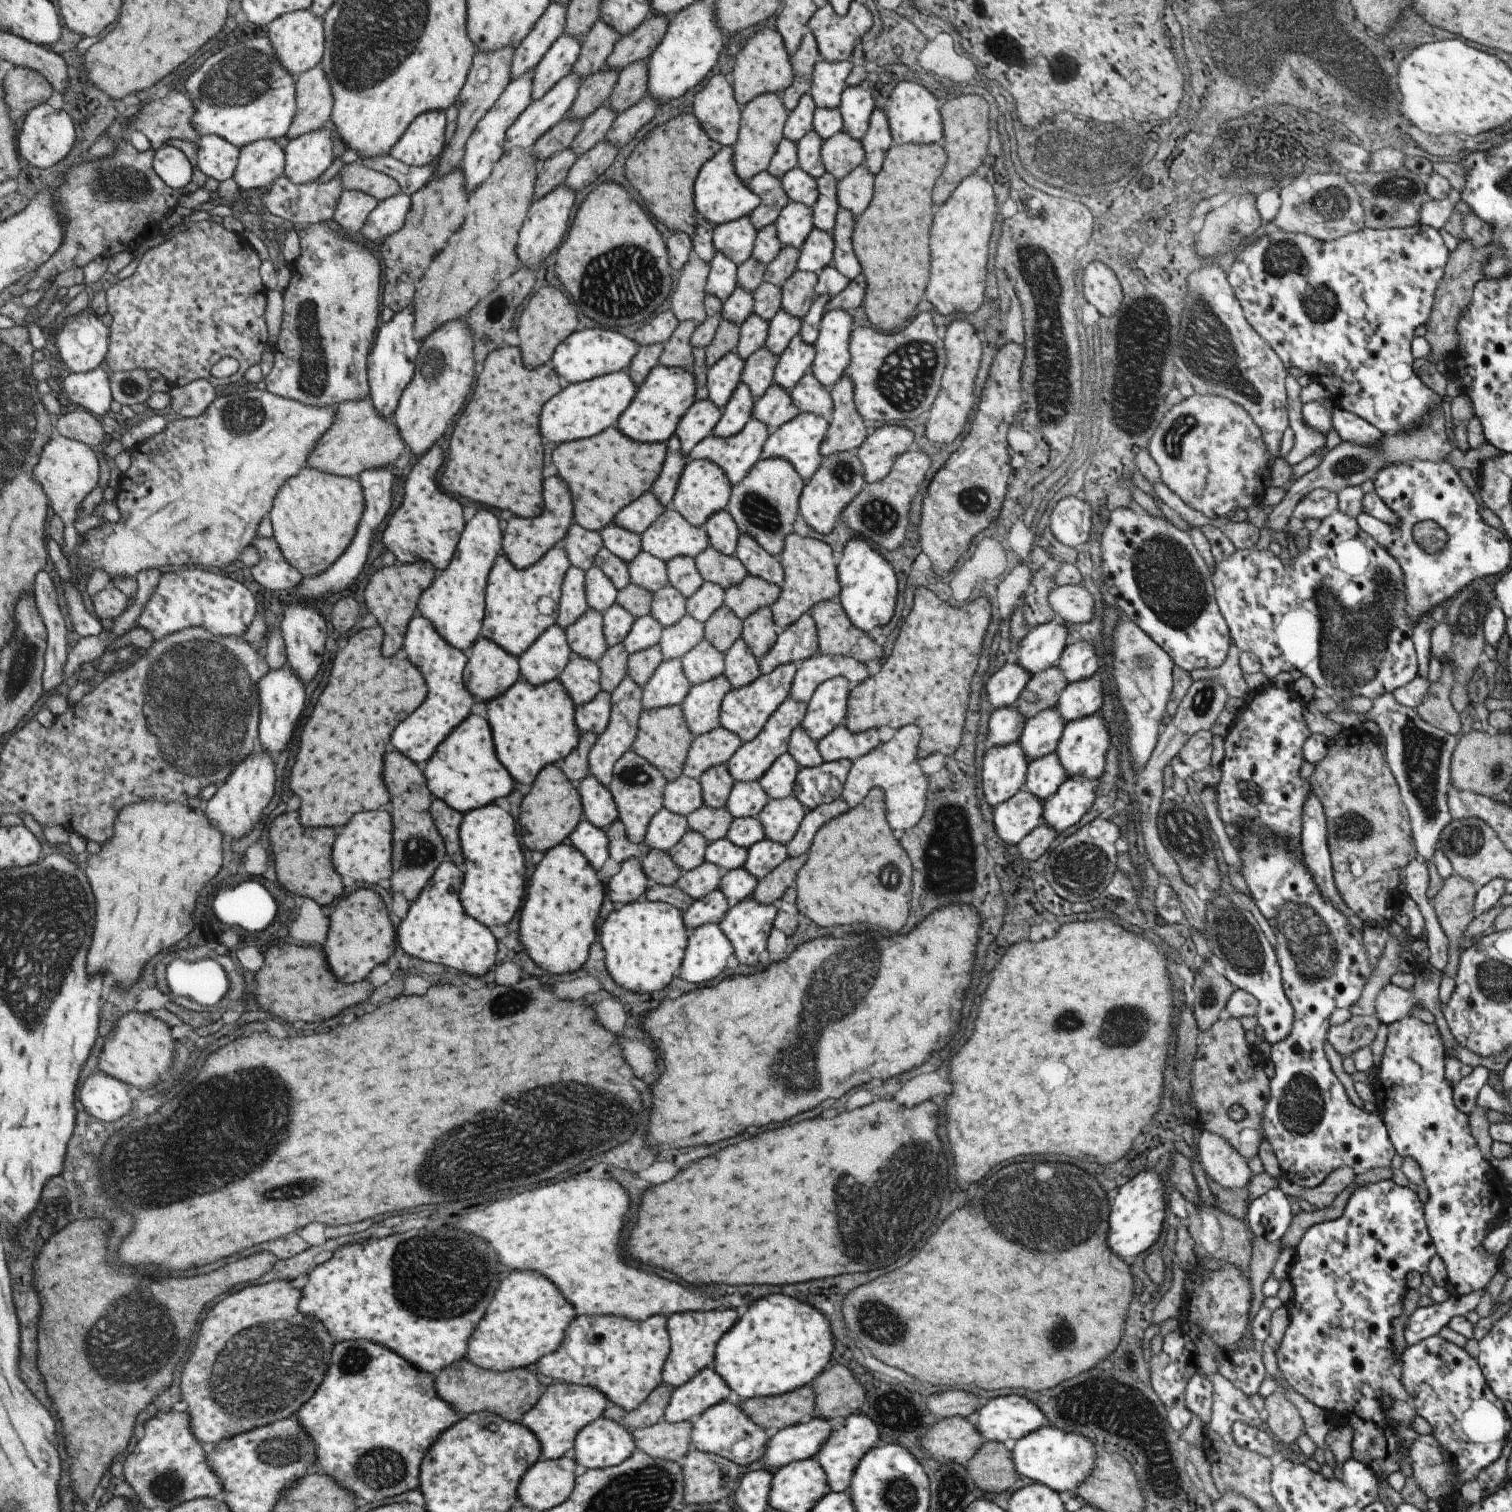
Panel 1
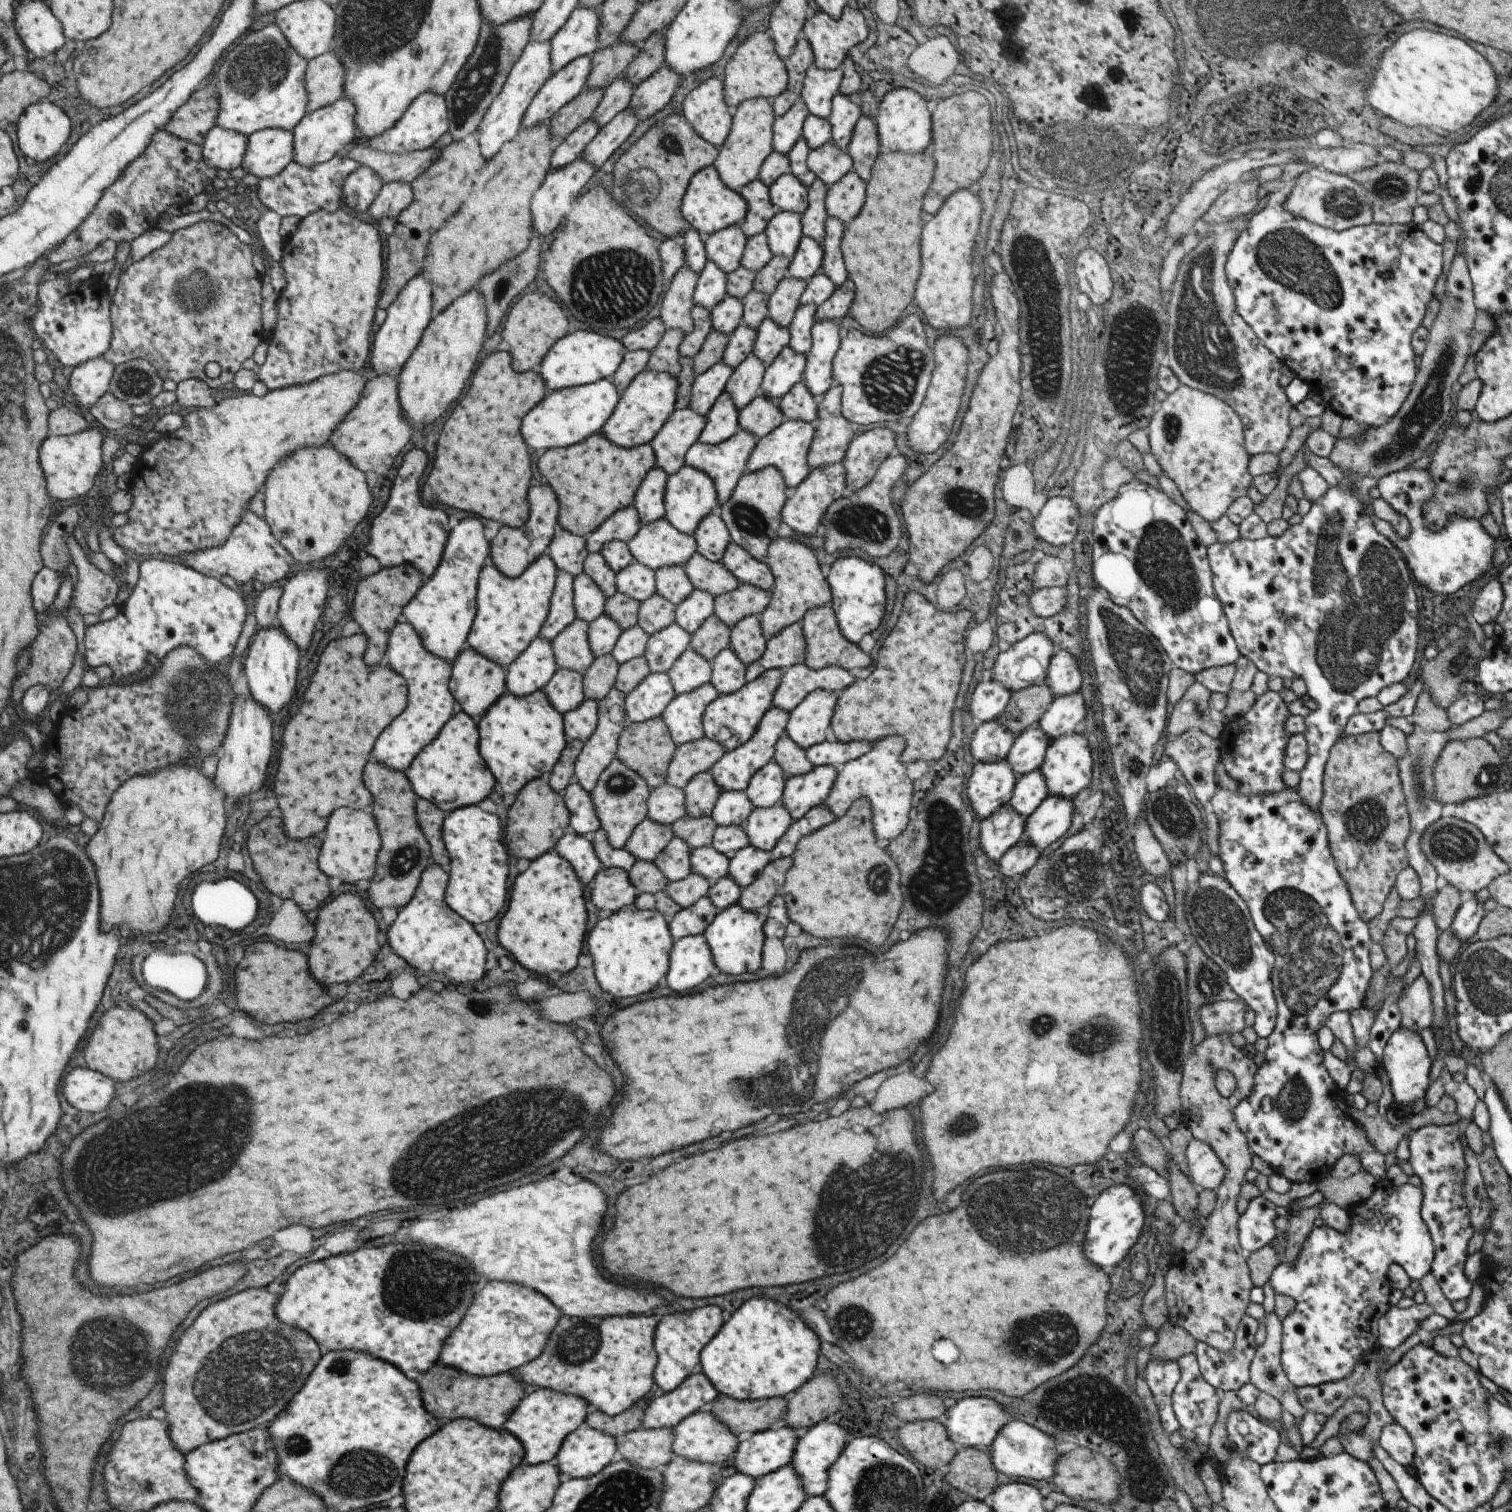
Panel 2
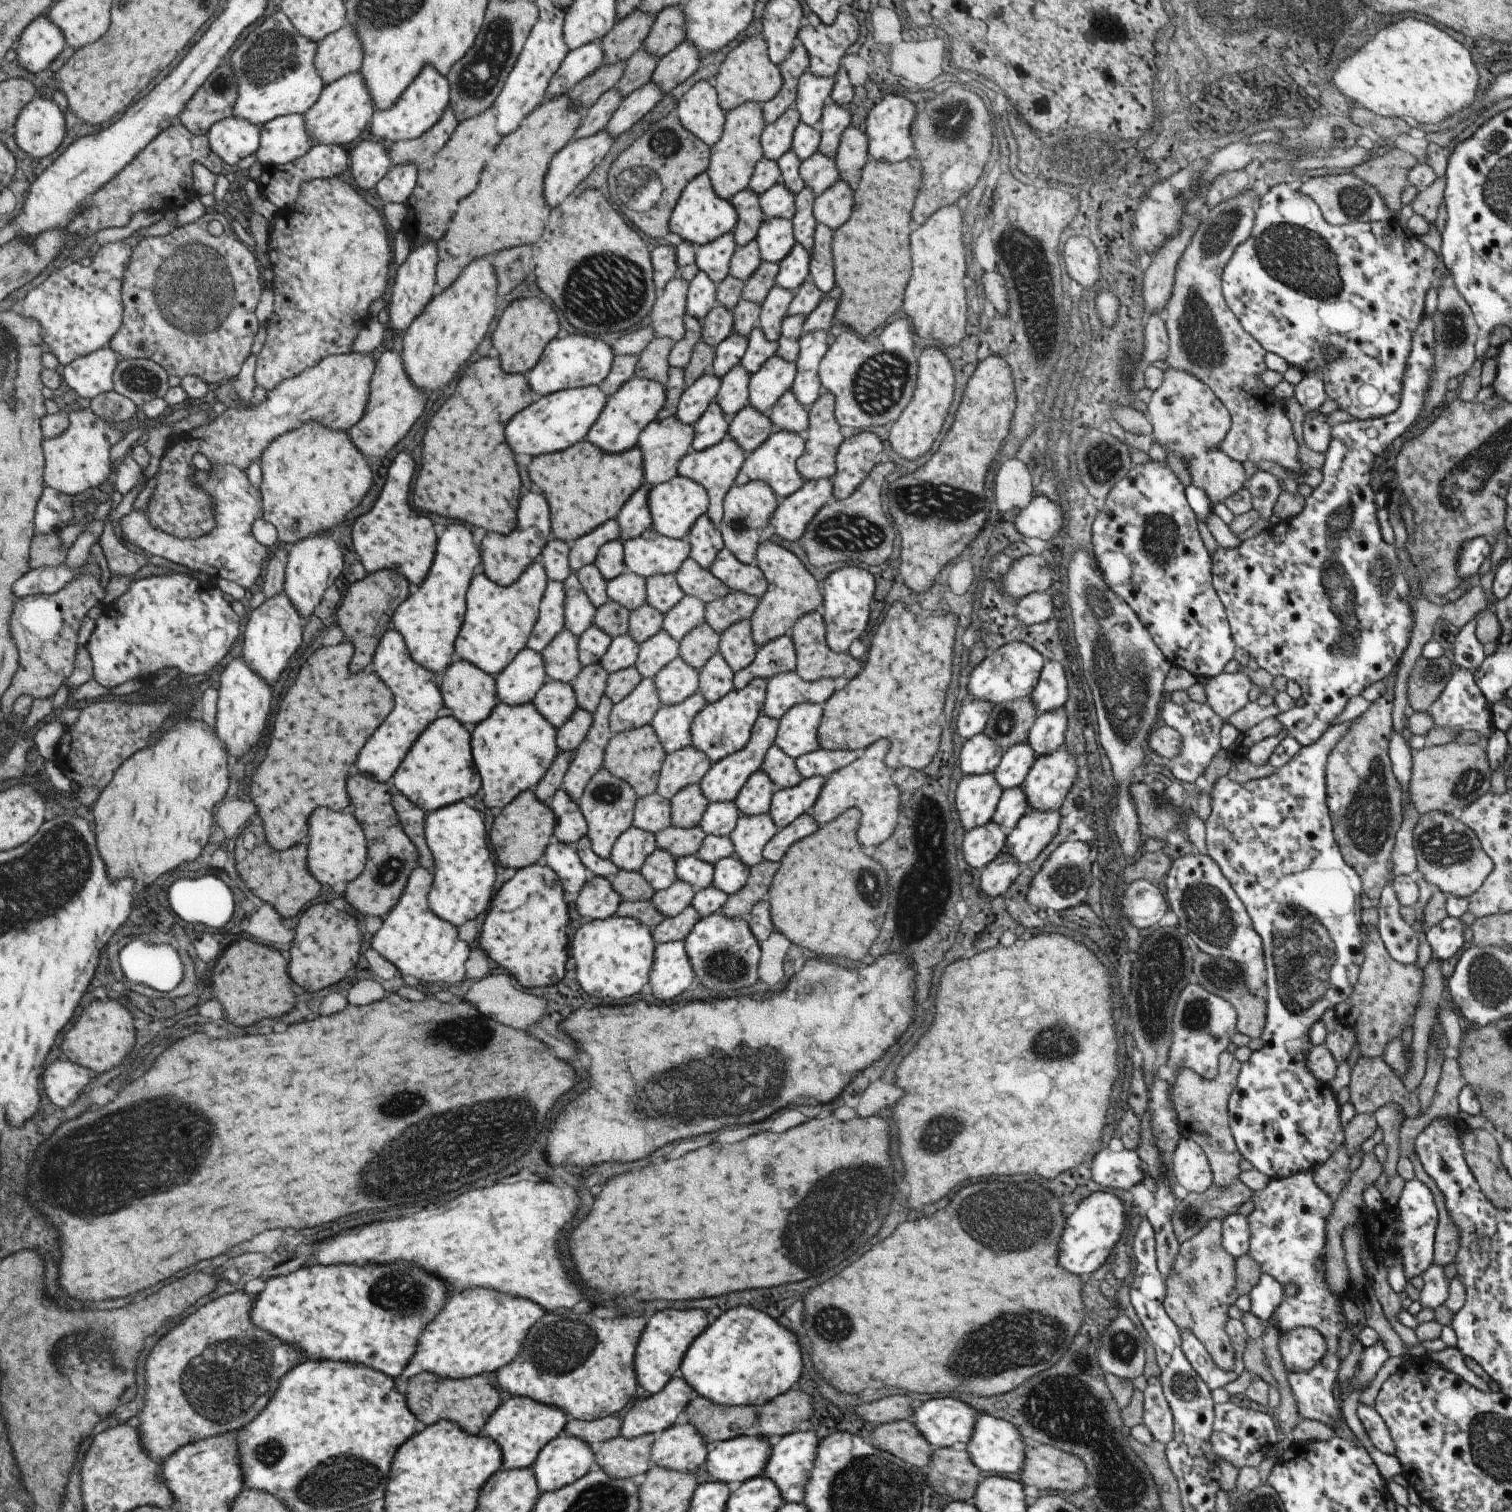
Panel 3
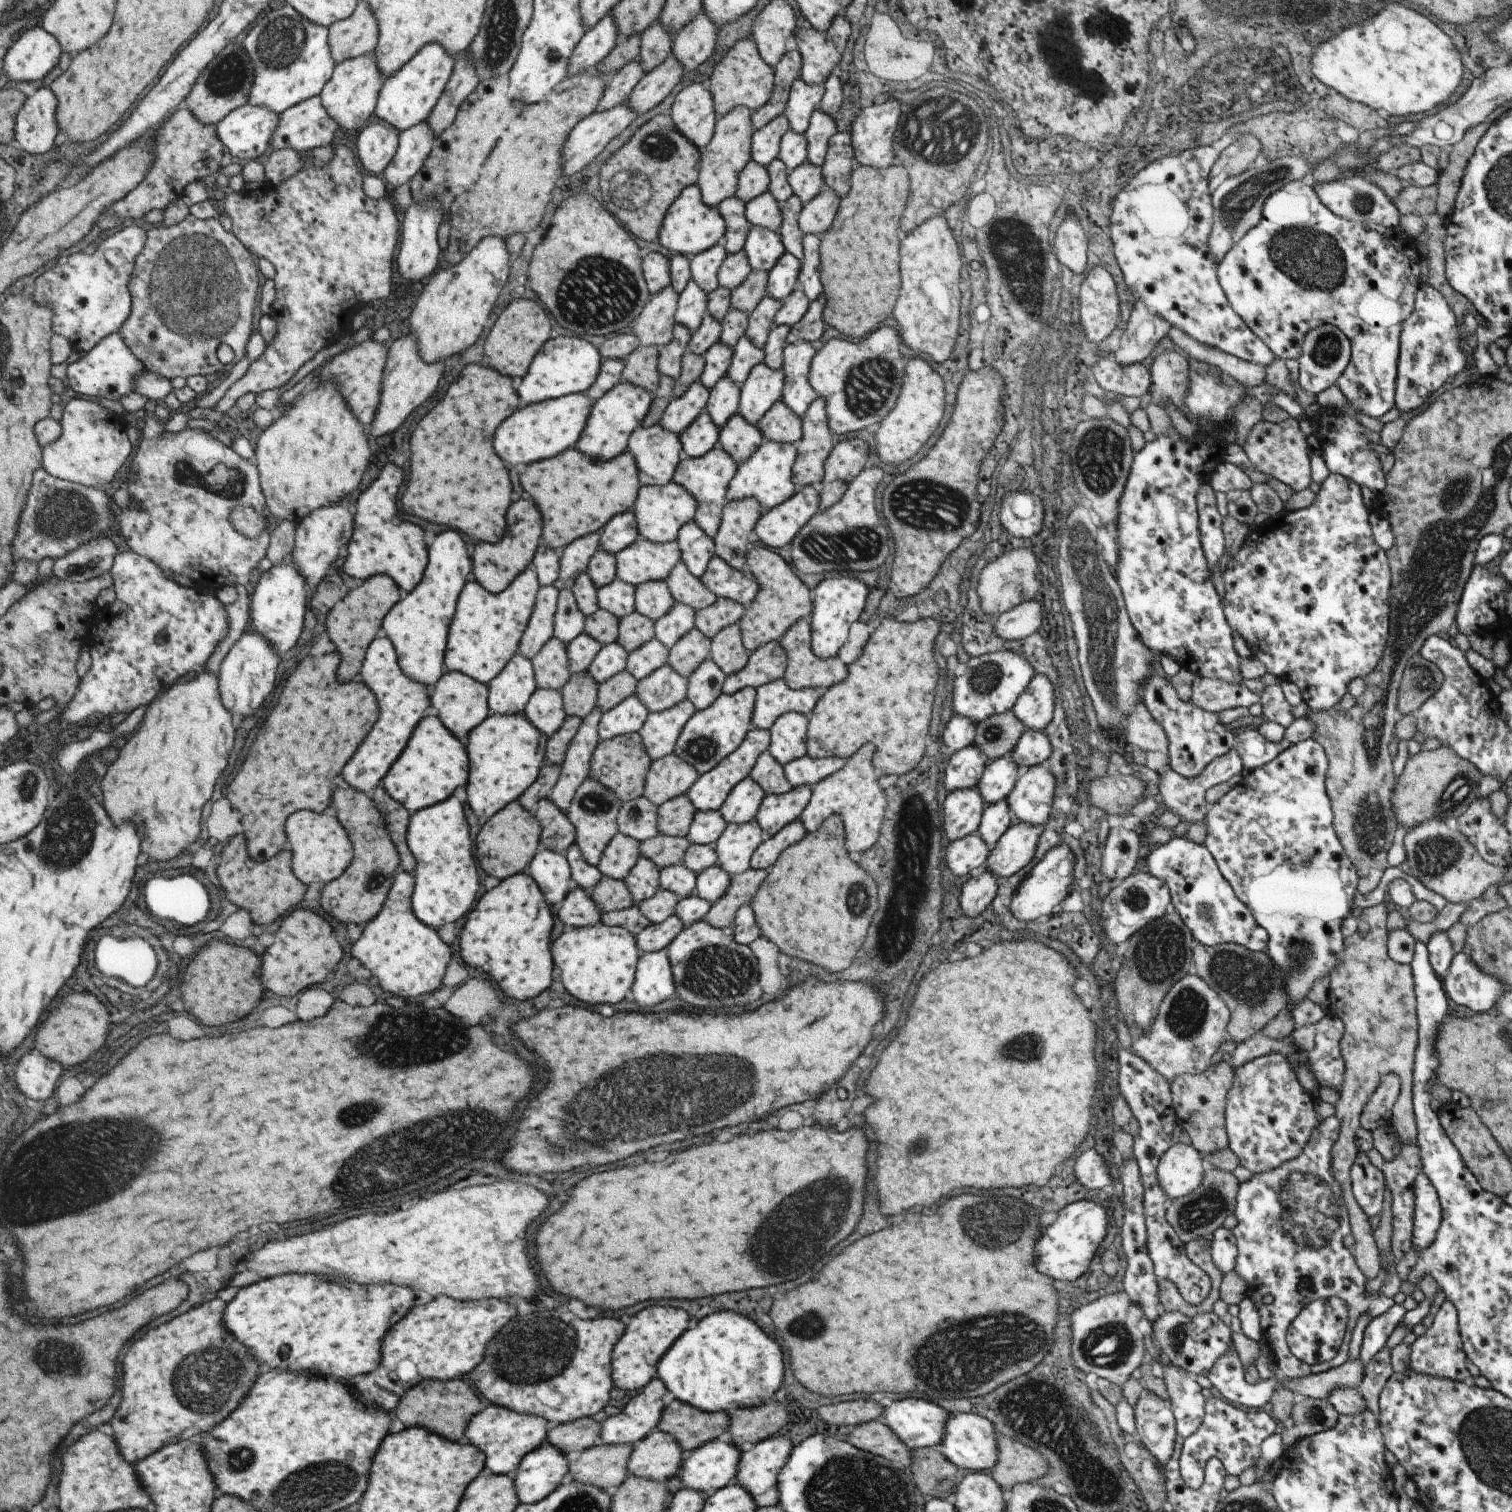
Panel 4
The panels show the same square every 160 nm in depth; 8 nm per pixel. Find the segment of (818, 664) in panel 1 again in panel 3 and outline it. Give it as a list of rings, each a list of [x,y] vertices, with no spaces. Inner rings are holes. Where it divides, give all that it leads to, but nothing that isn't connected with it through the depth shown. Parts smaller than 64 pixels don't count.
[[[795,670],[779,673],[766,681],[761,713],[778,720],[792,706],[806,702],[822,705],[833,691],[835,691],[833,679],[806,681]]]

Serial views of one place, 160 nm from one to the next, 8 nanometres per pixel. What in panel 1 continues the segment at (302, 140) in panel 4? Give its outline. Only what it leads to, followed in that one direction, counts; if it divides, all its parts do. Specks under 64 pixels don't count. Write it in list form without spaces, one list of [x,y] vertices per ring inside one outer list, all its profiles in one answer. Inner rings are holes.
[[[261,139],[243,148],[240,154],[240,162],[237,167],[234,180],[237,186],[243,190],[255,190],[273,184],[279,177],[285,176],[286,152],[284,147],[273,139]]]

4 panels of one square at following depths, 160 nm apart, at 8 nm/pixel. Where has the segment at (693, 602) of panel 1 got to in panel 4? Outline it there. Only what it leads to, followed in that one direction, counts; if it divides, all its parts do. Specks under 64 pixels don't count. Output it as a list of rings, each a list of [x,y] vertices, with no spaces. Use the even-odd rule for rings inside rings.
[[[675,603],[653,623],[654,638],[668,650],[694,627],[694,610],[683,603]]]

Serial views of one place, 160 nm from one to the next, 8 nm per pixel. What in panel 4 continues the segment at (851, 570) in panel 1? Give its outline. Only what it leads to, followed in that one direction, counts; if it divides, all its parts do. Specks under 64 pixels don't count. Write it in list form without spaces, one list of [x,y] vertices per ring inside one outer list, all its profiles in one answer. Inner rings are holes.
[[[850,575],[823,579],[811,590],[810,647],[815,656],[822,659],[837,656],[836,652],[848,637],[850,625],[857,620],[857,616],[863,610],[867,593],[867,587],[859,579]]]

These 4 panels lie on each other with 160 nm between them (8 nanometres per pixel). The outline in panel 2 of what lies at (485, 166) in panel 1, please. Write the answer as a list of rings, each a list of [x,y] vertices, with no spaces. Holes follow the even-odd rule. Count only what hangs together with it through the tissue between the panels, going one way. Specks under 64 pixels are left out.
[[[528,42],[511,67],[499,94],[491,101],[477,129],[478,147],[487,162],[504,142],[509,142],[520,129],[520,120],[529,102],[541,85],[551,76],[548,42]]]

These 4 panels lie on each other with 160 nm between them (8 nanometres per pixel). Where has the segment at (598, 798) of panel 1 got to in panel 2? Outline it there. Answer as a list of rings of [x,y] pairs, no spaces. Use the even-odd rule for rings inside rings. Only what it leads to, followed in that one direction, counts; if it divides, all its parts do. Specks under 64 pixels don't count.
[[[573,781],[562,790],[561,795],[569,813],[568,830],[589,836],[600,828],[590,792]]]

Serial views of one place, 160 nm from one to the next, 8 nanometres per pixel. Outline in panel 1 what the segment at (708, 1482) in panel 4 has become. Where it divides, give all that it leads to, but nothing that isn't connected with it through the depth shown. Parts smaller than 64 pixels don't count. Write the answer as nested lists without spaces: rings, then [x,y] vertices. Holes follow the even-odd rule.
[[[813,1416],[807,1423],[797,1423],[778,1430],[768,1439],[761,1460],[765,1466],[781,1468],[793,1461],[813,1458],[831,1433],[832,1422]]]

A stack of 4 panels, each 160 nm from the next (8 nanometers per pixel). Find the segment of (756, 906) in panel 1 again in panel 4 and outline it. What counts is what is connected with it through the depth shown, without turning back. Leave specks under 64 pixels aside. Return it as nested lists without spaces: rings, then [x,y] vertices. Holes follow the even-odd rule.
[[[701,919],[683,927],[666,946],[675,990],[693,1008],[729,1010],[759,998],[757,960],[748,945],[733,940],[733,931],[731,927],[714,927]]]

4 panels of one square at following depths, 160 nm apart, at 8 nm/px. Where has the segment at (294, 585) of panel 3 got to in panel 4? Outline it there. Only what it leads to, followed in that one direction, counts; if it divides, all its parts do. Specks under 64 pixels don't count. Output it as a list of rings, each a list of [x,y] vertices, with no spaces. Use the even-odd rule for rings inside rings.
[[[335,503],[328,507],[319,507],[308,517],[298,524],[296,532],[296,545],[290,560],[299,567],[300,573],[304,575],[308,586],[315,592],[320,582],[327,576],[327,570],[335,562],[339,548],[347,544],[351,536],[351,518],[347,508]]]

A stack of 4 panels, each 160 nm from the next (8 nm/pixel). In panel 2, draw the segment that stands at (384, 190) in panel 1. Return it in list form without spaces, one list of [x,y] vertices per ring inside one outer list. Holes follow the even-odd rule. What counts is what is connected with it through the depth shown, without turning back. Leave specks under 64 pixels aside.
[[[447,132],[442,134],[438,141],[428,149],[402,155],[374,151],[354,142],[347,147],[344,153],[347,153],[345,156],[351,154],[349,158],[371,168],[379,176],[382,185],[391,181],[409,184],[437,158],[437,154],[440,154],[442,148],[451,141],[450,134]]]

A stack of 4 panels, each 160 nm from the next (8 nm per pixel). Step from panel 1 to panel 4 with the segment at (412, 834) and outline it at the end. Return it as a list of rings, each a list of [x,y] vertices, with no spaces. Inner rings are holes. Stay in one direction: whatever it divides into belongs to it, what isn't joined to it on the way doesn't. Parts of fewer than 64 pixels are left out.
[[[351,786],[335,788],[331,808],[335,808],[335,818],[341,826],[349,830],[348,837],[353,838],[353,866],[348,866],[339,878],[324,884],[319,901],[325,912],[343,924],[368,923],[379,914],[386,901],[400,856],[386,832],[386,822],[382,820],[380,810],[377,810],[370,795]]]

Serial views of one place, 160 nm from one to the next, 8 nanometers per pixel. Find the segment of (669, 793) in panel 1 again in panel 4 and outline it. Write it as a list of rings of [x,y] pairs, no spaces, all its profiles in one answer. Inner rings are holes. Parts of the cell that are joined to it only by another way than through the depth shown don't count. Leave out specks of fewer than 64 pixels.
[[[641,795],[620,804],[617,815],[617,830],[640,843],[658,833],[656,827],[657,806]]]

